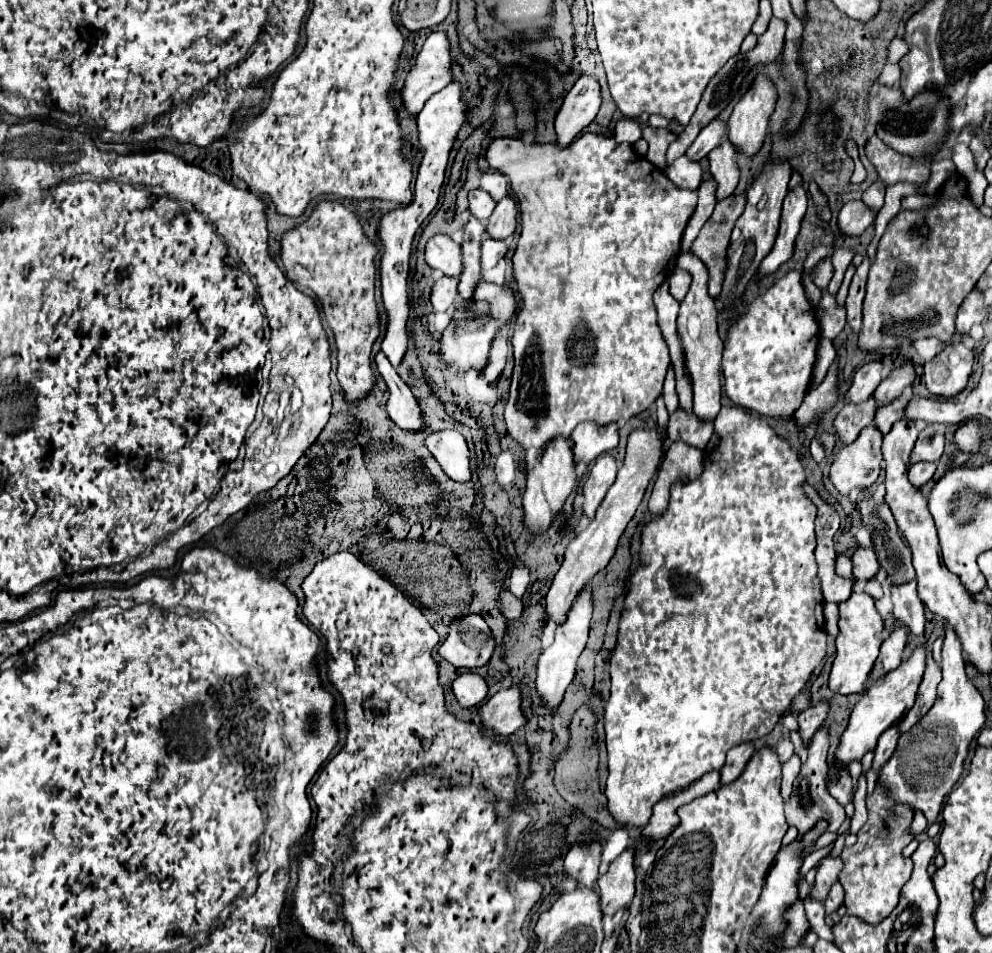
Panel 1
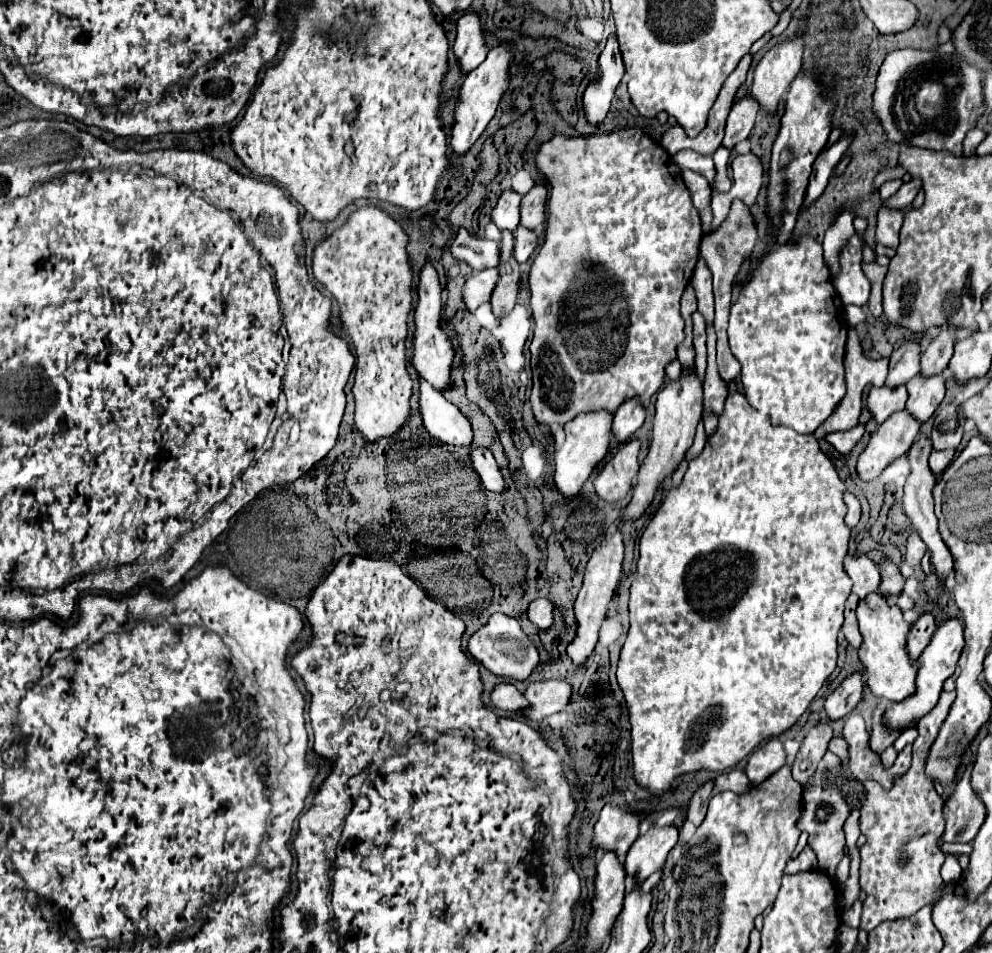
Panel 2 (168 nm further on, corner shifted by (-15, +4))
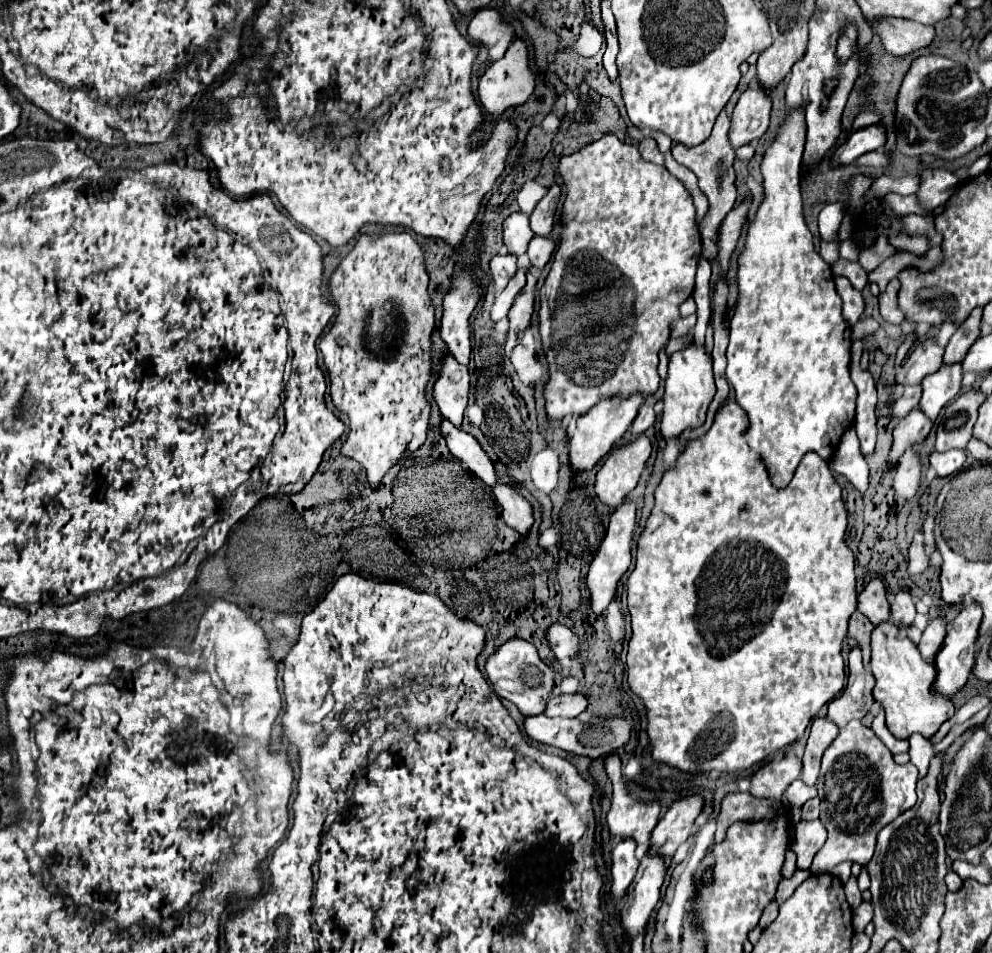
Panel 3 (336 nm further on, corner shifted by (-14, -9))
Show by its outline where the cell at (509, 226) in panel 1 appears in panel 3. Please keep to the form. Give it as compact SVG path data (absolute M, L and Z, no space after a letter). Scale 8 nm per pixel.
M558 184L550 186L548 194L538 202L536 210L532 212L530 226L536 236L548 236L552 232L554 222L556 222L556 206L558 206L560 194L562 194L562 190Z

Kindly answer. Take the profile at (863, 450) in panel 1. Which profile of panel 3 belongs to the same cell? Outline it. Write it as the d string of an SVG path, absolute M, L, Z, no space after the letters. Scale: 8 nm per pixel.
M916 408L906 418L902 418L900 424L894 428L894 446L890 452L890 464L894 464L906 452L906 448L922 442L932 430L932 426L934 422L930 422L922 414L922 410Z

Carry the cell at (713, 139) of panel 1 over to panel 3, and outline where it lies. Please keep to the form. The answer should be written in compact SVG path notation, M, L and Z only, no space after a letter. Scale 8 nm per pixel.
M748 88L732 116L732 126L730 126L730 144L734 148L740 148L744 144L750 144L752 140L760 138L770 124L770 110L772 110L772 100L764 88Z

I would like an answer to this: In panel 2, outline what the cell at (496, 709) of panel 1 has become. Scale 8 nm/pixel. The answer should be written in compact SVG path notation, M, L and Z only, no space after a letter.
M535 681L529 683L523 691L529 705L527 709L521 709L521 715L533 723L541 723L553 713L559 713L567 707L571 697L571 685L565 681Z

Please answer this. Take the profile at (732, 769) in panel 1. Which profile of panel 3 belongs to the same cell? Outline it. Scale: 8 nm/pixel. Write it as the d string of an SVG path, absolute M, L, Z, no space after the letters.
M784 756L782 760L772 760L752 776L750 794L756 798L782 798L784 790L800 776L800 772L802 772L802 760L796 756Z

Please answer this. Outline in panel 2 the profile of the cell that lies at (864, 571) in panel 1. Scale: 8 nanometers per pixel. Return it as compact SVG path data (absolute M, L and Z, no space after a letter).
M883 557L877 565L879 565L879 573L881 573L879 593L885 595L885 597L887 597L887 595L899 595L901 589L903 589L905 579L903 579L903 575L899 573L897 565L895 565L891 559L887 559L887 557Z

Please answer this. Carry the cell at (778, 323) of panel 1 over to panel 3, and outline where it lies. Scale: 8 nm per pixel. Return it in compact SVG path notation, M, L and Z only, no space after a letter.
M792 108L784 122L778 126L776 138L770 144L770 148L764 154L762 160L762 176L764 176L764 200L758 206L756 214L752 216L752 222L748 226L748 236L746 236L746 246L744 252L738 258L738 304L734 310L734 316L730 320L730 344L728 344L728 368L726 368L726 380L730 382L730 386L734 388L734 398L740 404L740 408L748 414L748 428L746 428L746 440L748 444L758 452L758 456L762 458L762 462L768 468L772 486L776 488L786 488L794 476L794 470L798 468L800 460L808 454L808 452L818 452L820 458L824 458L826 462L832 458L832 454L838 448L838 442L842 438L842 434L854 424L854 416L856 416L856 386L850 378L850 346L852 346L852 328L850 324L844 320L842 316L842 298L836 292L834 286L834 274L830 270L830 264L826 264L820 254L814 250L812 244L812 234L804 222L804 214L802 214L802 196L800 196L800 162L802 162L802 152L804 152L804 144L806 144L806 118L804 118L804 110L802 108Z

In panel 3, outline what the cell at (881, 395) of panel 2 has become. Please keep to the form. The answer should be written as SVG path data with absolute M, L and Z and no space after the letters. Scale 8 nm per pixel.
M906 386L902 396L892 404L892 414L894 414L894 420L902 420L910 410L914 410L918 406L922 398L922 386Z

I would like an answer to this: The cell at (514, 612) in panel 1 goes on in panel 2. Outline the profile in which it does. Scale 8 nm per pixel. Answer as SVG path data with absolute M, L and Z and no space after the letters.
M535 599L527 607L527 617L539 629L547 629L553 625L553 603L549 599Z

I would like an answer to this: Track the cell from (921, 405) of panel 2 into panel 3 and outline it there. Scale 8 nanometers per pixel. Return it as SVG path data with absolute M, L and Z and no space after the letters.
M944 364L936 374L922 380L924 394L918 408L932 420L938 418L940 410L958 396L962 386L962 364Z

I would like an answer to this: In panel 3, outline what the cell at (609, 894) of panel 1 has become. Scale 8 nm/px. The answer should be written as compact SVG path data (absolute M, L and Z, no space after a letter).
M698 794L676 800L652 832L650 854L672 856L676 848L690 838L694 822L702 812L702 808L704 808L704 798Z

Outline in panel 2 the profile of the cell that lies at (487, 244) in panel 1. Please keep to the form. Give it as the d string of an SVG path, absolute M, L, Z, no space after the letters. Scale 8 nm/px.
M519 227L515 233L515 247L513 247L513 257L517 263L525 263L531 253L537 247L537 235L525 227Z

